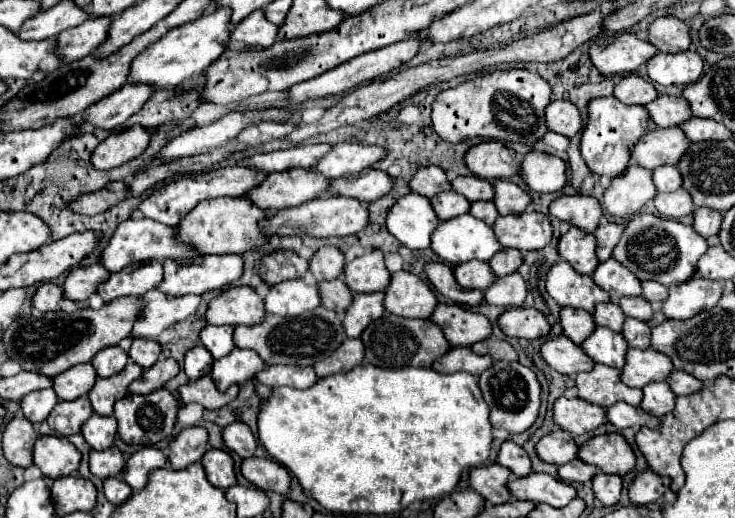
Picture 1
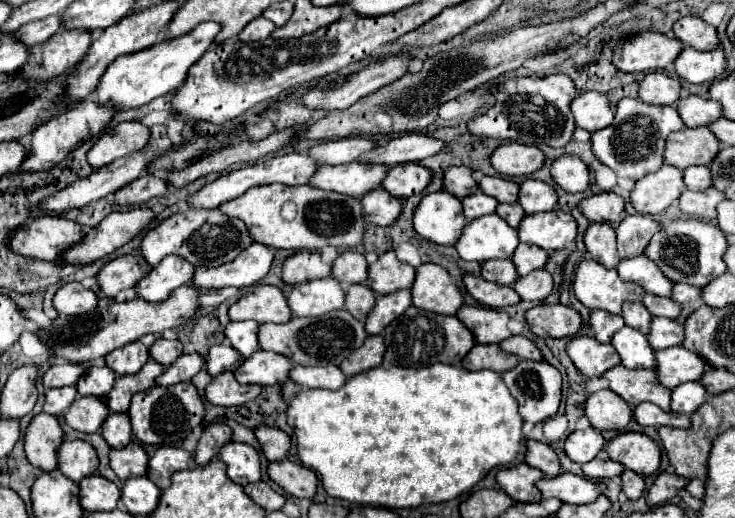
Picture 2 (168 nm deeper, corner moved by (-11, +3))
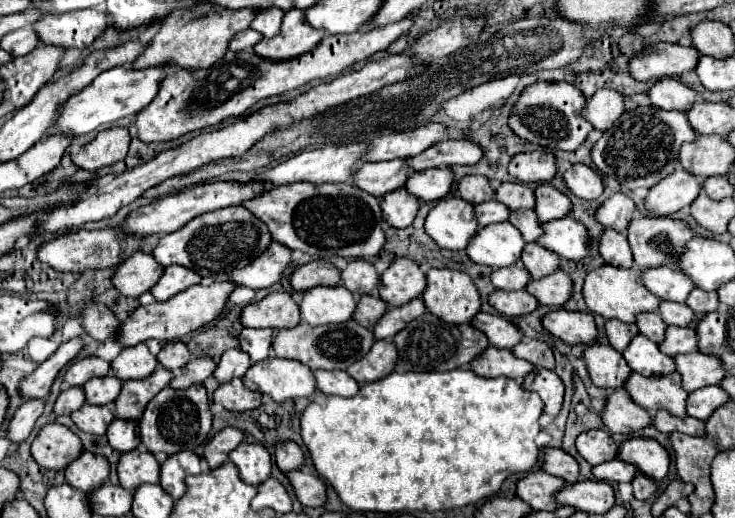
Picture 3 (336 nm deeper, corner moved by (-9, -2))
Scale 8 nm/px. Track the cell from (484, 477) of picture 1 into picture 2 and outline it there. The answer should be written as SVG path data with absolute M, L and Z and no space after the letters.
M521 462L511 468L501 468L495 476L499 488L507 492L515 502L539 502L541 492L535 488L535 482L543 478L543 472L531 468L529 464Z

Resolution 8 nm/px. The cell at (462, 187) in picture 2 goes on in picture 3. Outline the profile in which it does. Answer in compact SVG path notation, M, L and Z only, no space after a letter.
M469 175L459 181L459 193L465 201L477 205L495 199L495 189L489 185L489 179L481 175Z

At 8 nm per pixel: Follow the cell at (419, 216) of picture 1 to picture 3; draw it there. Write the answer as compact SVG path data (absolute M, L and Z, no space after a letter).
M445 197L429 211L425 229L439 247L461 251L479 231L475 205L459 197Z

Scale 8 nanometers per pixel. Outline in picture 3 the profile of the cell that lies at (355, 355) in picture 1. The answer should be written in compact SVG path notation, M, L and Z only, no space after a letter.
M375 341L373 349L357 363L353 363L347 371L349 375L363 383L373 383L383 377L387 377L397 363L397 347L393 347L393 341Z

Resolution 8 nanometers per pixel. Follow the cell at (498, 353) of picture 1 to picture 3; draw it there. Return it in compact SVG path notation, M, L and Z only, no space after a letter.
M529 339L529 341L521 341L519 345L513 347L513 353L529 363L533 363L535 367L545 367L545 369L555 369L555 357L553 351L547 343L537 341L537 339Z

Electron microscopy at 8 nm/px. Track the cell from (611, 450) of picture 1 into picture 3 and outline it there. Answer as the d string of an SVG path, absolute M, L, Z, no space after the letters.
M631 437L619 447L619 459L633 463L643 475L661 481L669 473L667 449L649 437Z

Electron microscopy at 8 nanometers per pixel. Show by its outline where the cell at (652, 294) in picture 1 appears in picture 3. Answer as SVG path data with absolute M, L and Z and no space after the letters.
M695 287L687 299L687 305L697 313L697 315L705 315L711 311L719 309L719 301L717 301L717 291L703 291L699 287Z

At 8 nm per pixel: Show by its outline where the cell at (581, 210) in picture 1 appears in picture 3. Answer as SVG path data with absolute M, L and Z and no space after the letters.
M615 193L611 199L607 199L599 211L597 211L597 221L607 227L607 229L615 229L625 233L629 227L629 221L635 215L635 203L631 197L627 197L625 193Z

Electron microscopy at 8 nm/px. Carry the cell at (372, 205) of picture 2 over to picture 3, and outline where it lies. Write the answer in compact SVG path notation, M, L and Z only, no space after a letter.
M397 189L383 197L381 209L383 209L383 219L391 227L409 227L419 211L419 199L409 195L409 191L405 189Z

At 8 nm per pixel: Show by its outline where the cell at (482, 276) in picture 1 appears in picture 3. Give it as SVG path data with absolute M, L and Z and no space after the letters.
M511 265L511 267L503 267L493 271L491 281L497 289L503 291L515 291L515 289L525 289L525 285L529 283L529 271L521 265Z

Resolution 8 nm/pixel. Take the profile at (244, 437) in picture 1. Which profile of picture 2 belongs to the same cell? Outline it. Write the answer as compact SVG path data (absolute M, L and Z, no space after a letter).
M265 424L257 426L253 432L255 432L255 438L259 440L261 450L263 450L265 458L269 462L281 460L287 454L287 450L289 450L291 444L289 444L289 436L285 432L277 430L277 428L269 428Z

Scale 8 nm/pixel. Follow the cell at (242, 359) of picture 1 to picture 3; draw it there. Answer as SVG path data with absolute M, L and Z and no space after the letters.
M279 357L251 365L243 381L251 391L261 391L273 397L277 403L309 397L315 391L313 371L307 365Z

